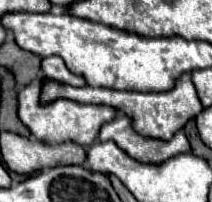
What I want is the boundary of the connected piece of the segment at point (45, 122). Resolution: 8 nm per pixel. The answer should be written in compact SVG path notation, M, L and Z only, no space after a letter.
M37 77L35 83L29 83L23 91L19 91L19 119L31 129L33 137L37 139L45 139L49 143L73 141L73 143L79 143L81 147L89 147L97 139L101 125L109 123L117 115L117 109L113 107L83 105L77 101L69 101L69 99L57 99L57 101L43 105L39 99L41 87L43 87L43 79Z

